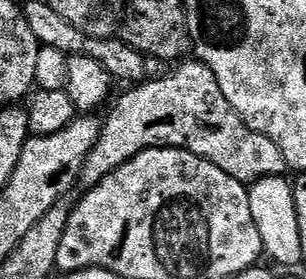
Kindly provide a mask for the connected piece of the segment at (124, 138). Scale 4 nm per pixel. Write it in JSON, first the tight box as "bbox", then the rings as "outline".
{"bbox":[82,61,287,188],"outline":[[[197,61],[189,62],[178,65],[183,67],[163,79],[151,78],[131,86],[113,100],[110,116],[102,119],[102,132],[82,170],[83,188],[94,187],[105,175],[153,147],[175,147],[212,161],[216,169],[224,169],[228,177],[247,185],[287,174],[284,153],[280,153],[276,141],[256,133],[228,105],[228,97],[220,93],[212,69]]]}

